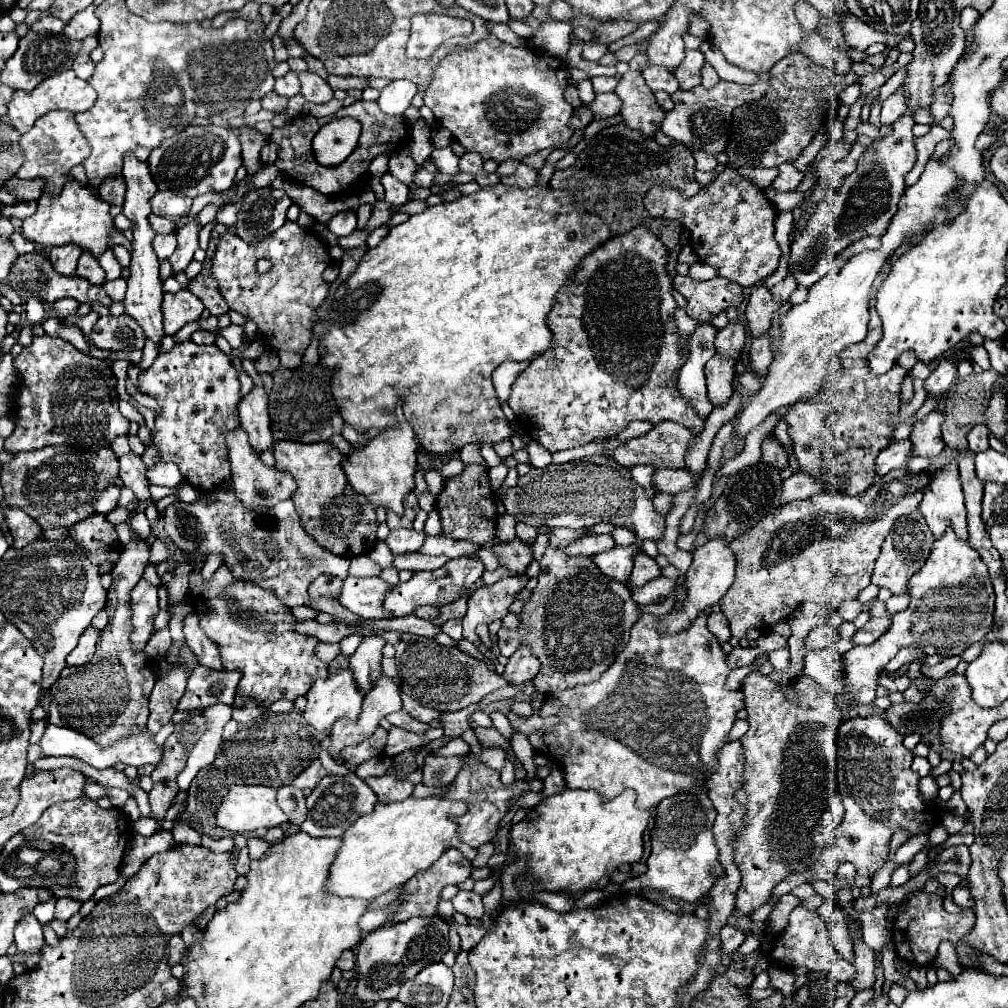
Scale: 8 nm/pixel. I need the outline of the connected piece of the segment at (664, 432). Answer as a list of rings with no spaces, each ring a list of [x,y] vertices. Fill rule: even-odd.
[[[657,423],[647,435],[619,443],[609,457],[621,467],[657,465],[667,469],[685,467],[685,451],[693,433],[679,423]]]

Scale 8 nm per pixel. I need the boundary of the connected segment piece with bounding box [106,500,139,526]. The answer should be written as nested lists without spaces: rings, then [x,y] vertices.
[[[134,500],[126,507],[116,507],[113,511],[106,515],[107,519],[113,523],[114,526],[126,522],[129,518],[129,515],[132,512],[135,512],[138,509],[138,500]]]

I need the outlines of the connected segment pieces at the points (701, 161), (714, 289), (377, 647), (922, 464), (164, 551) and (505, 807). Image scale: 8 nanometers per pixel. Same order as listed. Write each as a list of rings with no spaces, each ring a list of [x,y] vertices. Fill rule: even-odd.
[[[696,151],[693,153],[695,159],[695,168],[700,171],[713,171],[718,165],[715,157],[704,151]]]
[[[675,275],[673,287],[687,299],[687,315],[701,323],[711,321],[729,307],[739,307],[743,301],[743,289],[723,277],[693,281],[689,275]]]
[[[379,635],[365,637],[359,649],[349,657],[349,665],[353,667],[353,677],[357,679],[357,687],[361,689],[361,695],[365,695],[365,691],[381,677],[383,645],[385,639],[381,639]]]
[[[912,457],[904,469],[909,473],[926,471],[930,464],[930,458]]]
[[[155,539],[153,545],[151,545],[151,557],[149,557],[149,563],[159,565],[159,563],[163,563],[163,561],[169,563],[171,559],[173,559],[173,553],[165,547],[165,543],[163,543],[161,539]]]
[[[469,753],[469,755],[465,755],[463,769],[457,773],[455,781],[449,785],[447,793],[441,797],[459,799],[459,801],[467,803],[467,813],[457,817],[459,837],[461,837],[461,843],[467,843],[471,847],[479,847],[497,835],[499,823],[509,813],[513,799],[521,797],[527,791],[541,791],[541,789],[543,789],[541,779],[539,781],[515,781],[511,785],[503,785],[497,771],[493,771],[491,767],[485,767],[485,763],[481,763],[477,757],[473,757]]]

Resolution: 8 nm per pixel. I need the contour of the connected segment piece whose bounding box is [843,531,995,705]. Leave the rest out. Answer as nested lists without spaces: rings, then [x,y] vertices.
[[[953,531],[933,543],[931,555],[923,569],[909,579],[909,609],[893,615],[891,629],[869,647],[853,647],[843,655],[845,661],[845,693],[855,705],[873,703],[875,687],[885,665],[895,653],[905,647],[919,647],[925,655],[953,657],[961,655],[973,643],[983,641],[993,625],[993,603],[995,593],[987,565],[979,559],[977,551],[957,539]]]

